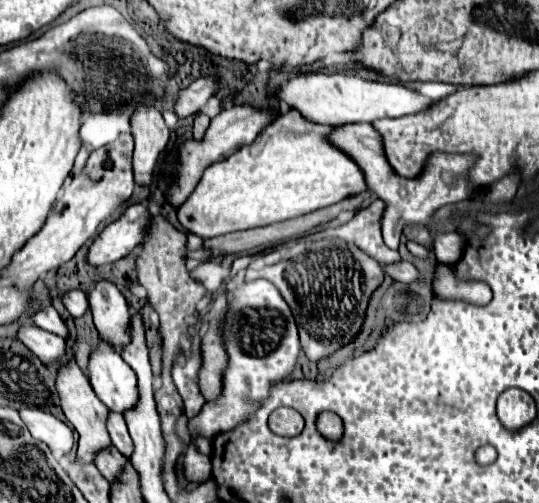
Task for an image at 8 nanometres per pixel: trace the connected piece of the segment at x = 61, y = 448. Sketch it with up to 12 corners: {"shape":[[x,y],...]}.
{"shape":[[46,406],[24,407],[20,418],[56,456],[74,444],[72,430]]}

